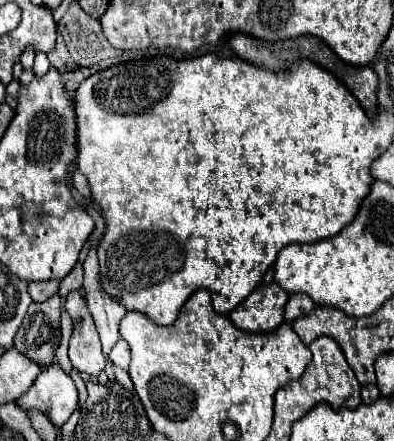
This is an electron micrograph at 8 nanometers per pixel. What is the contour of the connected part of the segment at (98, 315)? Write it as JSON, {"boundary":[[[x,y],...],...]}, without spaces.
{"boundary":[[[97,245],[89,249],[85,261],[85,279],[83,279],[83,291],[91,309],[91,315],[97,323],[97,331],[103,343],[103,351],[109,353],[111,347],[119,341],[119,321],[127,313],[121,303],[111,297],[99,283],[99,259],[97,259]]]}

